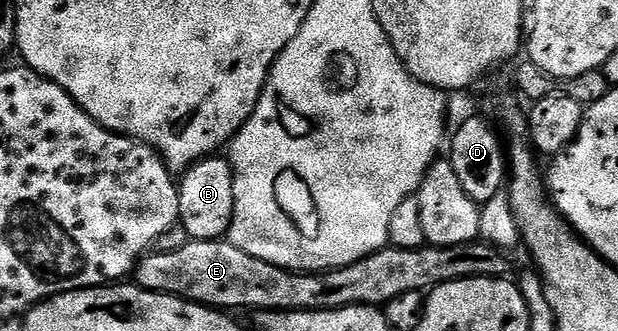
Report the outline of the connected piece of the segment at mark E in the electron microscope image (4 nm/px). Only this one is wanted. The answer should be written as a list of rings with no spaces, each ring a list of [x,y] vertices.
[[[229,240],[218,242],[184,241],[180,250],[163,250],[160,254],[148,253],[140,258],[138,266],[133,271],[134,285],[142,290],[168,294],[184,298],[187,302],[196,302],[202,306],[210,306],[224,312],[239,312],[235,310],[251,310],[250,312],[266,312],[277,310],[340,310],[350,306],[386,307],[387,303],[397,300],[404,292],[418,290],[430,292],[435,287],[466,278],[498,278],[506,275],[508,255],[498,246],[492,246],[486,240],[476,240],[460,246],[426,245],[416,250],[388,245],[375,254],[365,256],[345,268],[324,270],[321,274],[305,274],[297,270],[286,270],[277,264],[269,264],[265,260],[257,260],[257,256],[249,256],[249,252],[241,252]]]

